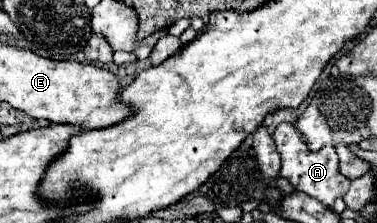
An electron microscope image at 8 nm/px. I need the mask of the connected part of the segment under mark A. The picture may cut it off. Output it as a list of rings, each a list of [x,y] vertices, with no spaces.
[[[279,124],[273,134],[273,140],[275,140],[277,152],[281,154],[281,176],[287,178],[295,186],[295,190],[305,192],[305,194],[317,198],[319,202],[325,202],[327,206],[331,206],[335,198],[345,196],[345,192],[349,188],[349,178],[341,176],[339,158],[337,158],[337,152],[333,146],[325,146],[319,152],[311,152],[305,144],[303,134],[291,124]]]

